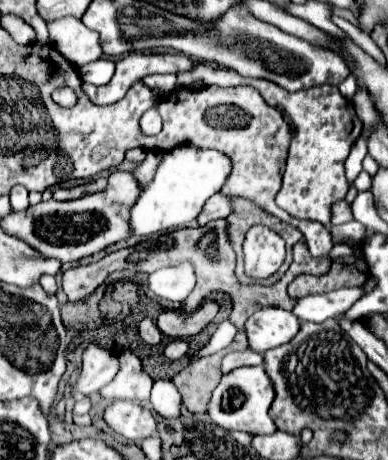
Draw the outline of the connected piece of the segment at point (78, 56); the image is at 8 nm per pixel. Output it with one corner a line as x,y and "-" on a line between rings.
67,16
49,22
49,42
75,66
81,68
103,56
97,32
81,24
79,18

